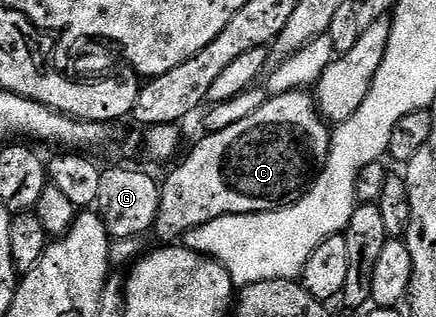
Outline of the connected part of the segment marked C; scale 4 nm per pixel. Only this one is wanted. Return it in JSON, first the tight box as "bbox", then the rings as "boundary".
{"bbox":[154,89,332,244],"boundary":[[[307,89],[271,95],[258,112],[246,116],[246,120],[238,120],[238,124],[230,124],[230,128],[222,128],[222,132],[204,136],[188,155],[183,155],[185,158],[181,166],[171,167],[173,170],[169,172],[168,179],[163,179],[160,188],[154,234],[161,238],[161,243],[168,244],[189,230],[222,216],[261,214],[290,206],[308,191],[320,175],[331,147],[332,130],[317,110],[315,97]]]}

